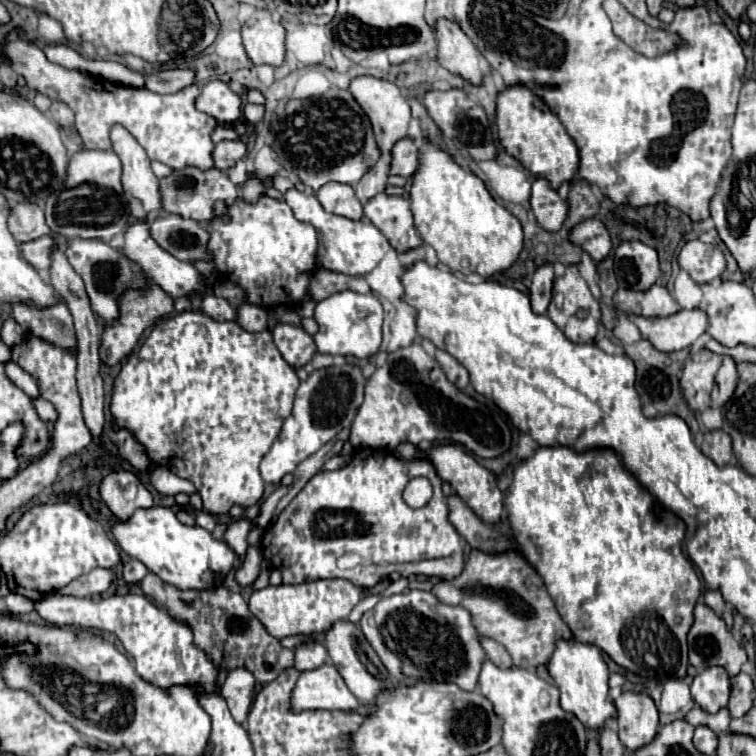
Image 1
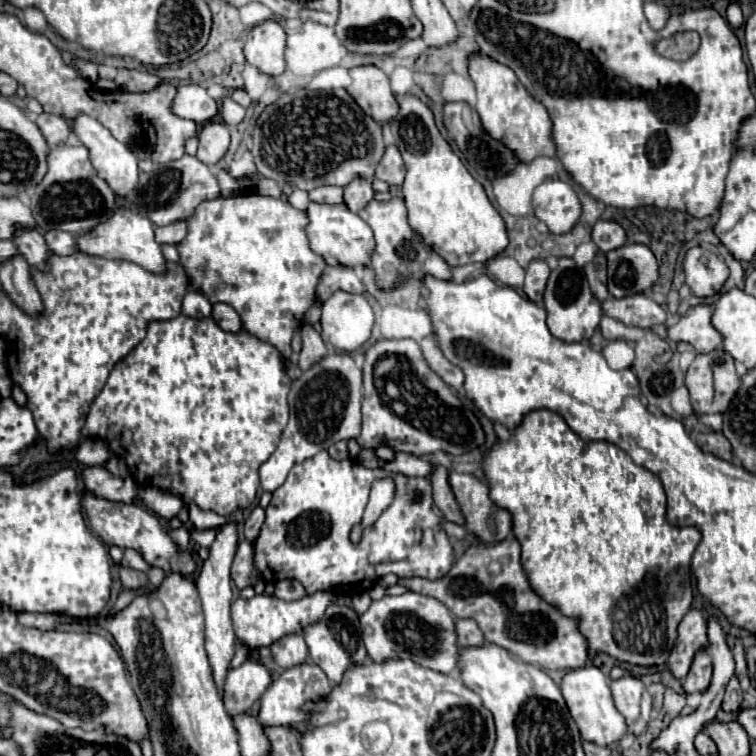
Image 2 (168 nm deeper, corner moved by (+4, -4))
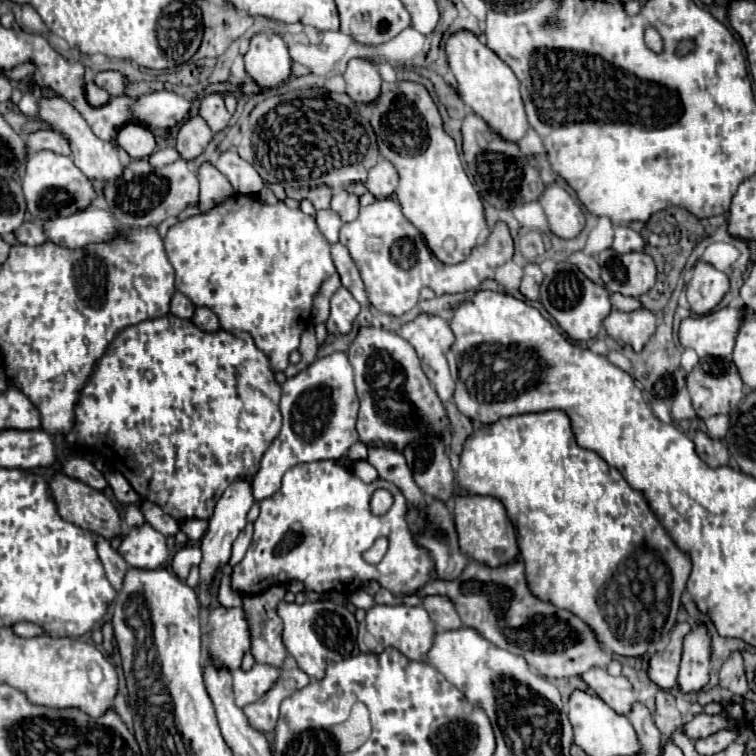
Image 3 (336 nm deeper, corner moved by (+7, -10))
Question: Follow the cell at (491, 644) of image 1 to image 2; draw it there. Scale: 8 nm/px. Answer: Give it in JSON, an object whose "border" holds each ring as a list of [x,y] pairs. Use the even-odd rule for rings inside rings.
{"border":[[[457,618],[455,620],[455,632],[457,632],[457,644],[459,646],[479,646],[485,642],[479,626],[471,618]]]}

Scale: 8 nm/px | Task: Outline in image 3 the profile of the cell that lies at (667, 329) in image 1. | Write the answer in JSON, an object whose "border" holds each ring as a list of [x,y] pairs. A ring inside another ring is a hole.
{"border":[[[720,308],[714,312],[708,312],[704,316],[688,316],[682,320],[678,338],[684,348],[696,350],[696,354],[702,356],[728,356],[734,348],[734,336],[738,332],[738,324],[742,320],[740,308]]]}

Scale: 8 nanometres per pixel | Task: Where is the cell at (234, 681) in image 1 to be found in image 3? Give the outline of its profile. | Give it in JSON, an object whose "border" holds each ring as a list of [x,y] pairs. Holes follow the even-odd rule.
{"border":[[[254,664],[254,668],[248,672],[234,670],[234,698],[236,698],[238,708],[252,704],[264,692],[268,692],[274,680],[278,678],[278,674],[280,670],[268,664]]]}

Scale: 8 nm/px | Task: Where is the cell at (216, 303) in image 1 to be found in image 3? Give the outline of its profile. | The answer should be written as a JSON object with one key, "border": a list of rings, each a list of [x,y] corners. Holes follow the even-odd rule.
{"border":[[[180,292],[174,294],[172,304],[170,304],[170,312],[172,312],[174,316],[178,316],[178,318],[192,318],[192,316],[194,316],[194,310],[196,310],[196,306],[192,304],[190,298],[186,298],[186,296],[180,294]]]}

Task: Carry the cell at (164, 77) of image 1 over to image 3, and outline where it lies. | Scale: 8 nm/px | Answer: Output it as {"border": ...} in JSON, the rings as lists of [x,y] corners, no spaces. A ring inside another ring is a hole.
{"border":[[[100,72],[98,76],[94,76],[94,82],[100,88],[108,90],[110,96],[122,96],[122,94],[126,94],[126,88],[130,84],[126,80],[126,76],[120,74],[120,72]]]}

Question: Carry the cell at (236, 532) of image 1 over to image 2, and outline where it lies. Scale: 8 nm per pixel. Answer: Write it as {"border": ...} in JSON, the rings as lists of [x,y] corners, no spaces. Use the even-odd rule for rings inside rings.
{"border":[[[193,526],[190,527],[190,536],[196,543],[198,543],[201,547],[209,548],[213,543],[217,534],[216,529],[208,529],[208,530],[197,530],[193,529]]]}

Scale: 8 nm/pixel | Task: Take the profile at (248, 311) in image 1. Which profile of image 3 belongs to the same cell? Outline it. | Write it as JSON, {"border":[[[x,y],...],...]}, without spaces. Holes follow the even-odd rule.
{"border":[[[196,308],[192,322],[198,324],[198,328],[202,328],[204,332],[218,332],[222,328],[218,316],[210,308]]]}

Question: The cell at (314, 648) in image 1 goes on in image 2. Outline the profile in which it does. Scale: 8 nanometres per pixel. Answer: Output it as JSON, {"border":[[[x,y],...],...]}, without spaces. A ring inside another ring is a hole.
{"border":[[[287,634],[285,638],[279,638],[277,642],[273,642],[273,646],[269,646],[269,648],[271,648],[273,660],[283,670],[301,664],[307,658],[307,646],[305,646],[301,634]]]}

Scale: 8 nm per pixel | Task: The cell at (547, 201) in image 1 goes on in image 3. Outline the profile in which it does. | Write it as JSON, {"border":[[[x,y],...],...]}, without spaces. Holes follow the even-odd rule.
{"border":[[[558,184],[546,186],[538,204],[544,208],[544,214],[550,224],[550,232],[558,238],[574,238],[584,228],[584,214],[574,198]]]}

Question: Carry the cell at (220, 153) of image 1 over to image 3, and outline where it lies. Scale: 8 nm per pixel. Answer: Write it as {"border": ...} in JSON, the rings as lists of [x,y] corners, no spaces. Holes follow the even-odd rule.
{"border":[[[190,116],[190,120],[186,120],[186,124],[182,124],[176,134],[176,148],[184,160],[192,162],[212,142],[214,134],[216,132],[206,124],[204,118]]]}

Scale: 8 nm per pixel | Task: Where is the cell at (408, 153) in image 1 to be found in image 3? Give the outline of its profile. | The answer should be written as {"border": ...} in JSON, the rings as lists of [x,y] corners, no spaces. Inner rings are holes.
{"border":[[[380,160],[370,172],[366,180],[366,188],[376,196],[376,198],[388,198],[392,192],[396,192],[398,186],[398,172],[390,160]]]}

